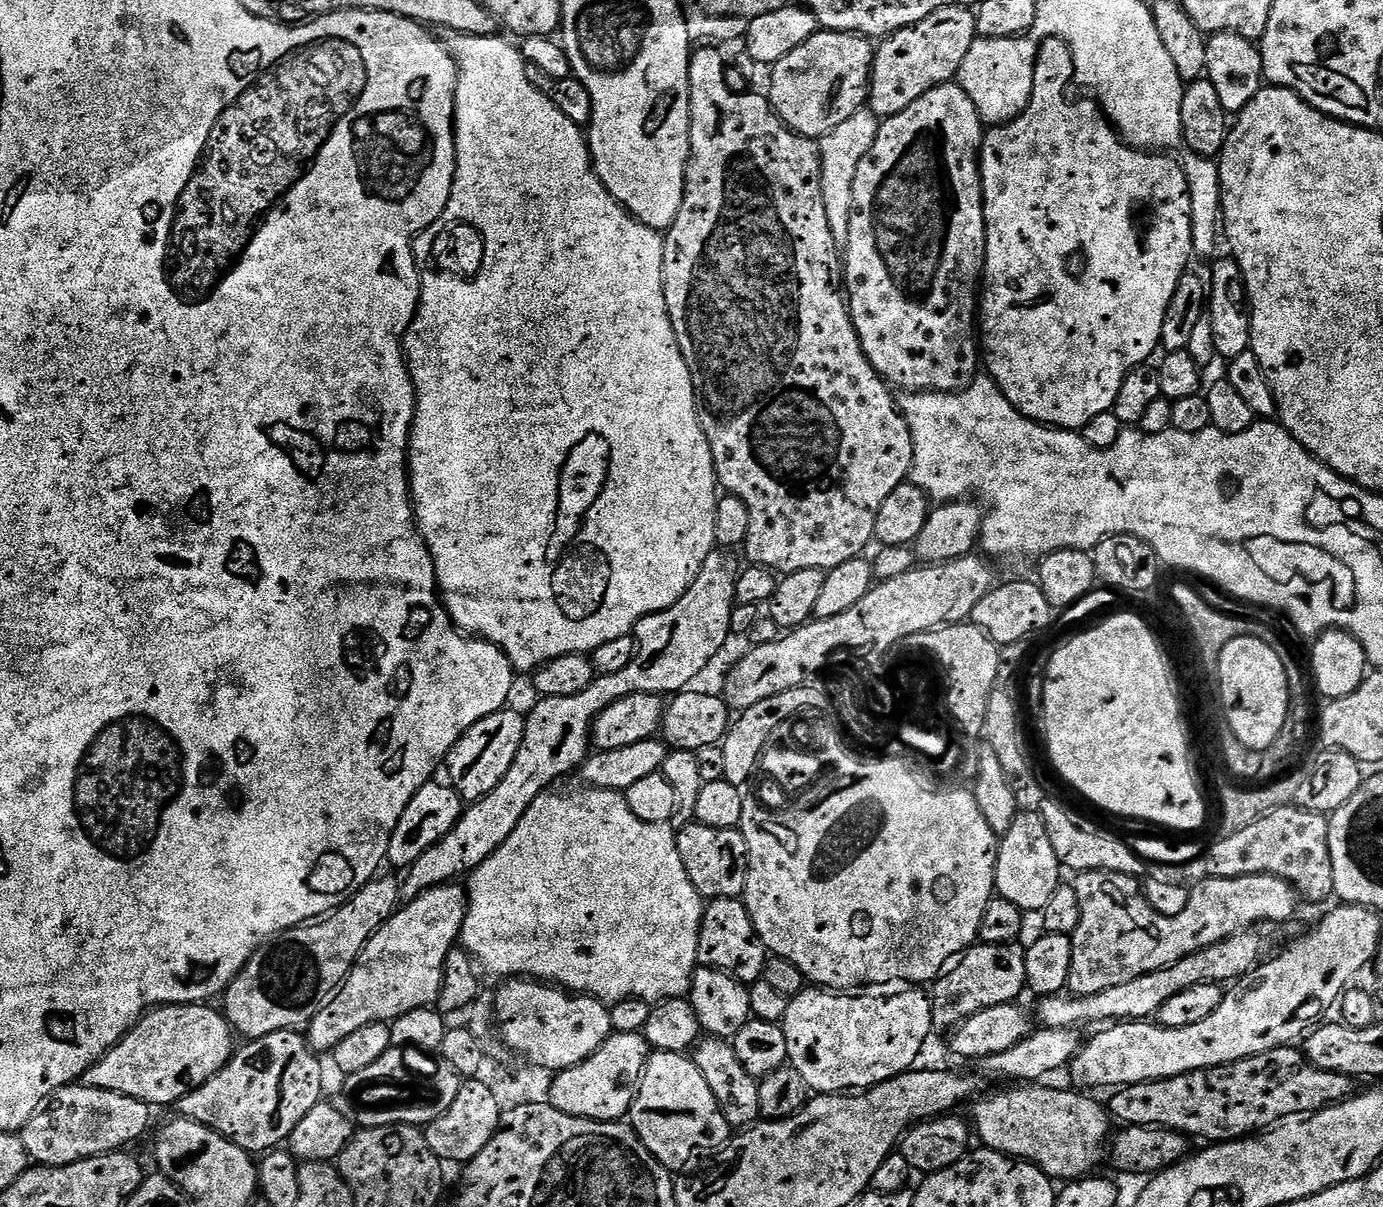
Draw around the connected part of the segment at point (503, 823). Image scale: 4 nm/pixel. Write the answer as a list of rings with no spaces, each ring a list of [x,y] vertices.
[[[713,550],[686,594],[682,594],[672,608],[653,612],[637,622],[634,635],[638,651],[634,662],[630,662],[626,670],[619,674],[597,676],[595,682],[582,690],[582,694],[574,694],[571,698],[545,696],[535,701],[537,704],[533,706],[532,713],[527,713],[524,721],[522,746],[518,746],[510,774],[506,774],[506,778],[502,778],[502,782],[498,782],[498,786],[494,786],[486,798],[471,801],[454,830],[450,830],[442,842],[426,850],[426,854],[422,854],[422,858],[407,869],[405,876],[408,877],[402,880],[405,901],[414,900],[440,884],[460,878],[456,876],[467,877],[479,864],[486,862],[486,858],[490,858],[494,850],[498,850],[502,842],[514,834],[534,798],[545,795],[555,785],[552,784],[555,780],[570,775],[572,771],[573,775],[588,759],[592,725],[602,710],[639,692],[683,692],[695,676],[703,674],[704,667],[723,650],[728,636],[733,635],[732,609],[737,605],[736,583],[742,571],[742,564],[736,561],[736,555],[732,550]]]

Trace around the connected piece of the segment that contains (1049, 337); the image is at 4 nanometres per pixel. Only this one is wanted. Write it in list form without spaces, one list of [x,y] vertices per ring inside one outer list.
[[[1051,36],[1040,43],[1040,49],[1036,55],[1036,69],[1034,70],[1034,86],[1032,87],[1032,97],[1026,106],[1026,110],[1018,118],[1014,118],[1008,124],[998,124],[989,127],[984,134],[984,145],[980,147],[980,185],[984,187],[984,225],[986,226],[986,258],[984,259],[984,274],[982,277],[982,295],[978,300],[978,340],[982,345],[982,364],[986,369],[987,375],[1006,394],[1006,398],[1024,416],[1029,416],[1038,424],[1047,424],[1054,428],[1065,430],[1083,430],[1086,422],[1090,418],[1095,418],[1097,414],[1110,412],[1114,402],[1118,398],[1118,390],[1122,390],[1122,382],[1126,382],[1126,374],[1130,370],[1147,365],[1155,348],[1161,347],[1160,335],[1162,334],[1162,318],[1166,318],[1166,310],[1170,306],[1170,298],[1174,298],[1174,290],[1178,282],[1186,274],[1184,268],[1188,264],[1188,256],[1193,255],[1192,251],[1192,219],[1190,218],[1190,190],[1188,189],[1188,179],[1184,173],[1179,159],[1171,160],[1171,155],[1157,154],[1152,150],[1141,150],[1133,148],[1131,144],[1124,143],[1119,132],[1110,123],[1107,116],[1100,111],[1099,104],[1095,99],[1088,100],[1068,100],[1068,83],[1073,83],[1076,71],[1074,70],[1074,58],[1070,46],[1064,40],[1059,40]]]

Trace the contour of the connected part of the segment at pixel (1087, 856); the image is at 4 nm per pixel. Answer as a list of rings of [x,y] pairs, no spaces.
[[[1048,800],[1038,808],[1046,822],[1046,834],[1050,834],[1050,843],[1054,846],[1054,854],[1058,854],[1058,862],[1072,874],[1082,872],[1113,872],[1137,878],[1146,872],[1146,862],[1119,835],[1099,828],[1092,820],[1063,808],[1056,800]]]

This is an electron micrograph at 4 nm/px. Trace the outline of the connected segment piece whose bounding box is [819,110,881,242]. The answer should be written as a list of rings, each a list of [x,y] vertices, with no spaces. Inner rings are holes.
[[[858,111],[850,120],[842,122],[830,130],[819,141],[820,165],[822,166],[822,194],[826,202],[826,218],[830,218],[832,233],[837,242],[847,241],[852,217],[852,183],[854,174],[858,174],[858,162],[866,158],[874,138],[878,134],[881,121],[871,111]]]

